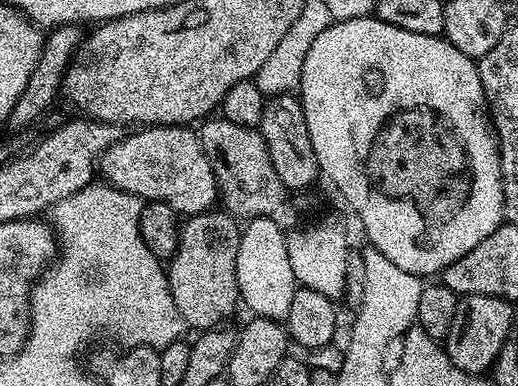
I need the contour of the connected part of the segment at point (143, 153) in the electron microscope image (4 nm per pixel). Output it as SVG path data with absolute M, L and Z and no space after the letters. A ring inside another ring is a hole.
M151 126L135 131L138 131L135 135L119 143L111 142L101 152L100 175L102 173L109 186L127 195L136 195L142 201L166 203L186 217L201 215L215 206L219 198L218 184L202 152L202 142L189 126Z

